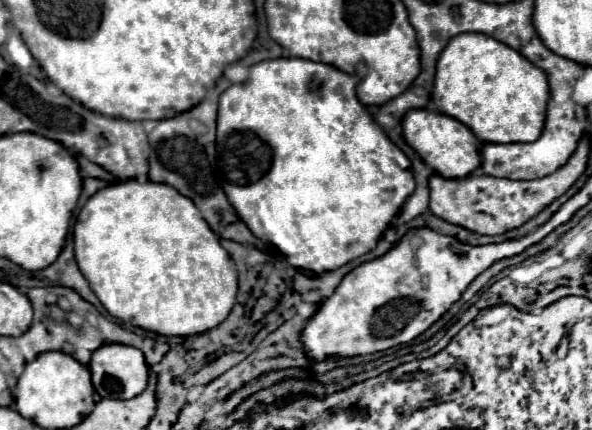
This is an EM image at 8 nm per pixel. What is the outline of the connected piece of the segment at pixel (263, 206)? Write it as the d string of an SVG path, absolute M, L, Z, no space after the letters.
M269 59L261 61L253 67L249 67L249 79L241 85L231 85L221 97L219 97L219 117L217 117L217 153L221 159L221 169L223 169L223 191L227 193L229 203L235 207L237 215L243 219L243 223L249 227L249 231L265 241L275 245L287 261L305 271L313 273L325 273L325 271L335 271L349 261L365 255L367 251L375 249L377 241L381 239L383 231L389 227L391 219L399 213L401 205L405 199L415 191L415 181L411 173L411 161L405 157L405 153L389 141L385 131L375 123L371 113L359 103L355 97L355 77L335 69L333 65L325 63L315 63L307 59Z

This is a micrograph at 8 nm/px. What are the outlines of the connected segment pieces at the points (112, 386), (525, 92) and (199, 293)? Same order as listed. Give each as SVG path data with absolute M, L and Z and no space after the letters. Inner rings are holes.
M109 343L99 347L89 361L89 369L91 369L91 381L95 391L107 399L131 399L139 395L145 389L149 377L149 367L143 359L143 353L135 347L127 347L119 343Z
M483 35L453 37L437 59L433 103L437 111L465 123L483 143L529 143L541 135L549 101L547 75L519 51Z
M129 179L129 181L111 183L111 185L103 187L103 189L99 189L95 195L89 197L85 207L77 215L77 221L73 225L73 241L75 241L75 259L77 259L77 265L79 265L79 271L89 281L93 293L99 297L101 305L109 311L109 315L117 317L119 321L123 321L127 325L135 325L135 327L141 327L141 329L147 329L147 331L155 331L155 333L167 335L167 337L171 337L171 335L187 337L187 335L197 335L197 333L203 333L203 331L209 331L209 329L217 327L229 315L231 307L235 305L237 267L235 267L233 259L221 247L219 237L209 229L209 225L205 223L205 219L197 211L195 203L191 199L185 199L181 193L177 193L173 187L169 187L165 183L153 183L153 181L139 183L135 179Z

